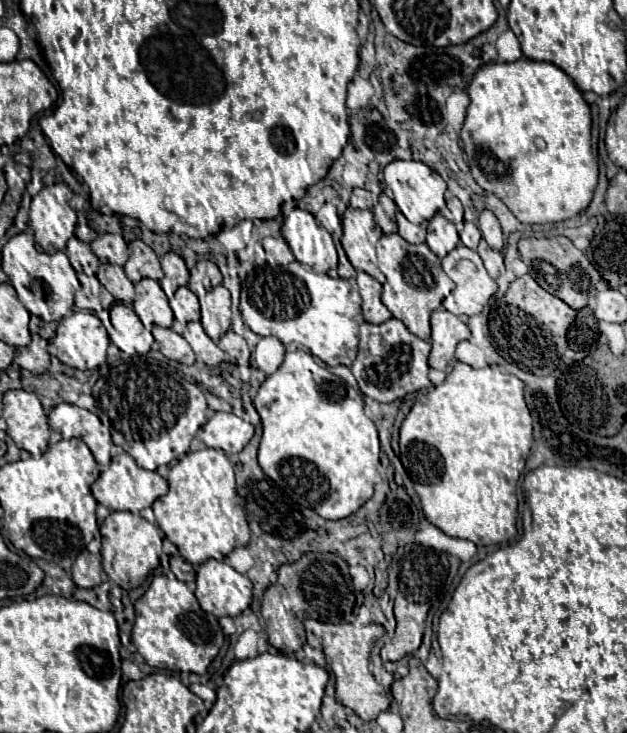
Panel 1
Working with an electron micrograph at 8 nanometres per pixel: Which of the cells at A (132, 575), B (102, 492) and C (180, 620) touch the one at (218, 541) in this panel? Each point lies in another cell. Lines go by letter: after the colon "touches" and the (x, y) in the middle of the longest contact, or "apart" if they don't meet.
A: touches (160, 531)
B: touches (162, 494)
C: apart

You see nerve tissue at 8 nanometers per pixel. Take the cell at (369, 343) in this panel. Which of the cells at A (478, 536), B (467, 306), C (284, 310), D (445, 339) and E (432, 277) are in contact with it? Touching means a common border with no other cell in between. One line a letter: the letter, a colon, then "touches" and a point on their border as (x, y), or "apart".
A: touches (429, 380)
B: apart
C: touches (358, 343)
D: touches (429, 353)
E: touches (409, 330)

